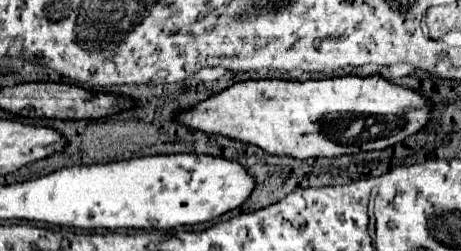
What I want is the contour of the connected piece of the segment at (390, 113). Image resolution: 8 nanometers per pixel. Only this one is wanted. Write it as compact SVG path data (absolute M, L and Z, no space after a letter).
M342 76L306 82L236 82L196 108L180 112L178 120L194 130L248 142L270 154L314 158L384 150L420 132L428 116L432 116L432 102L420 90L392 84L382 76Z

